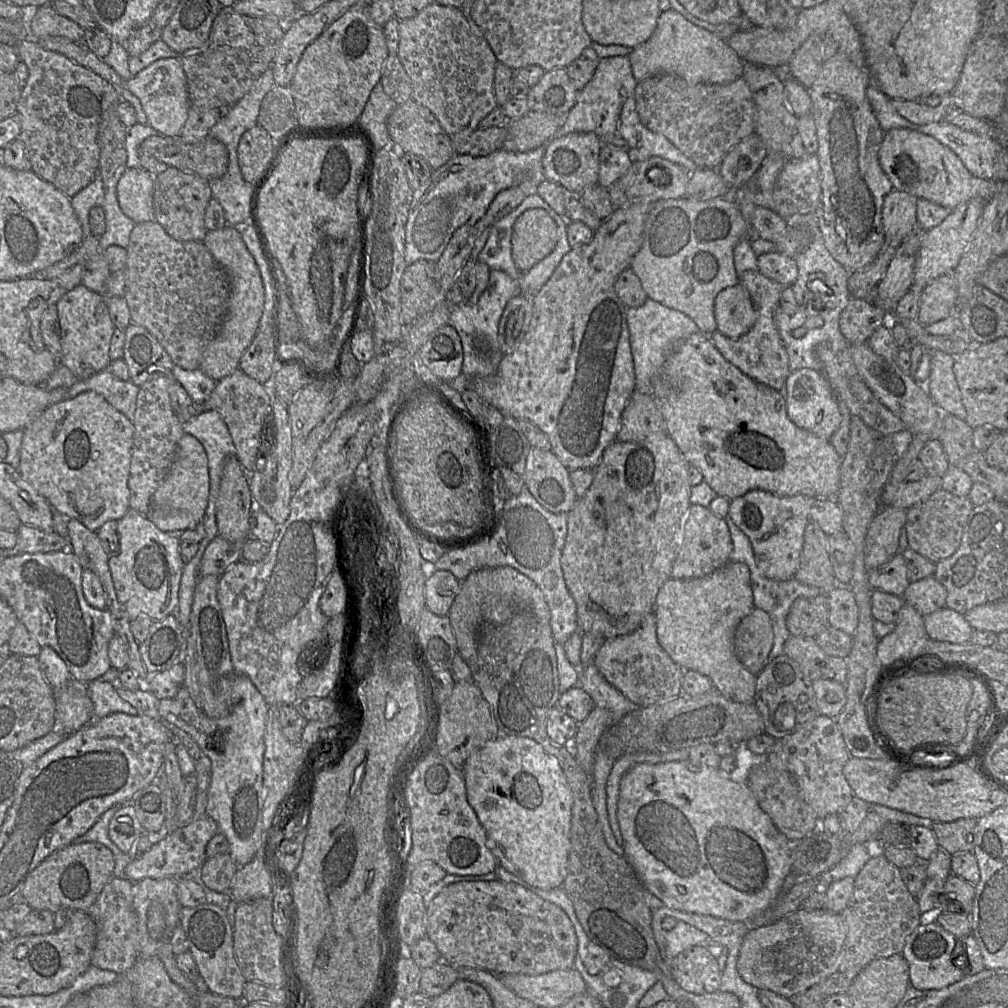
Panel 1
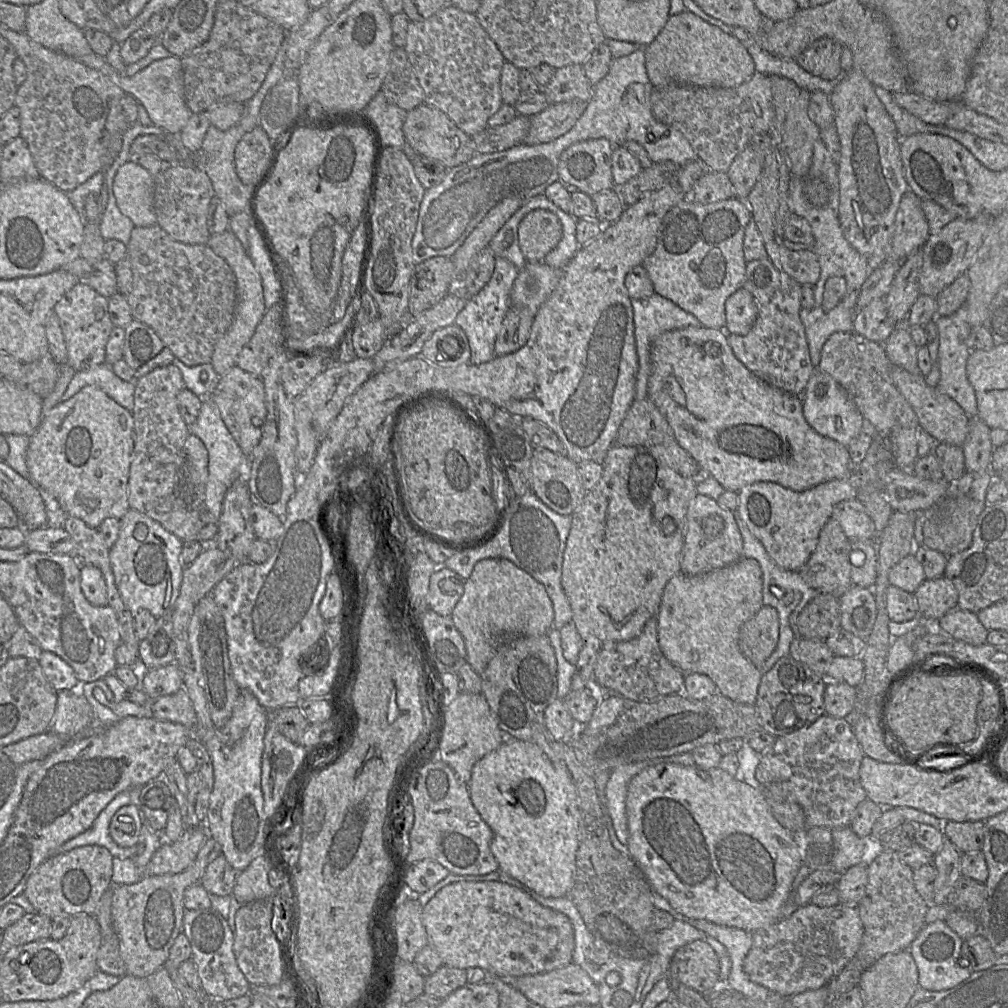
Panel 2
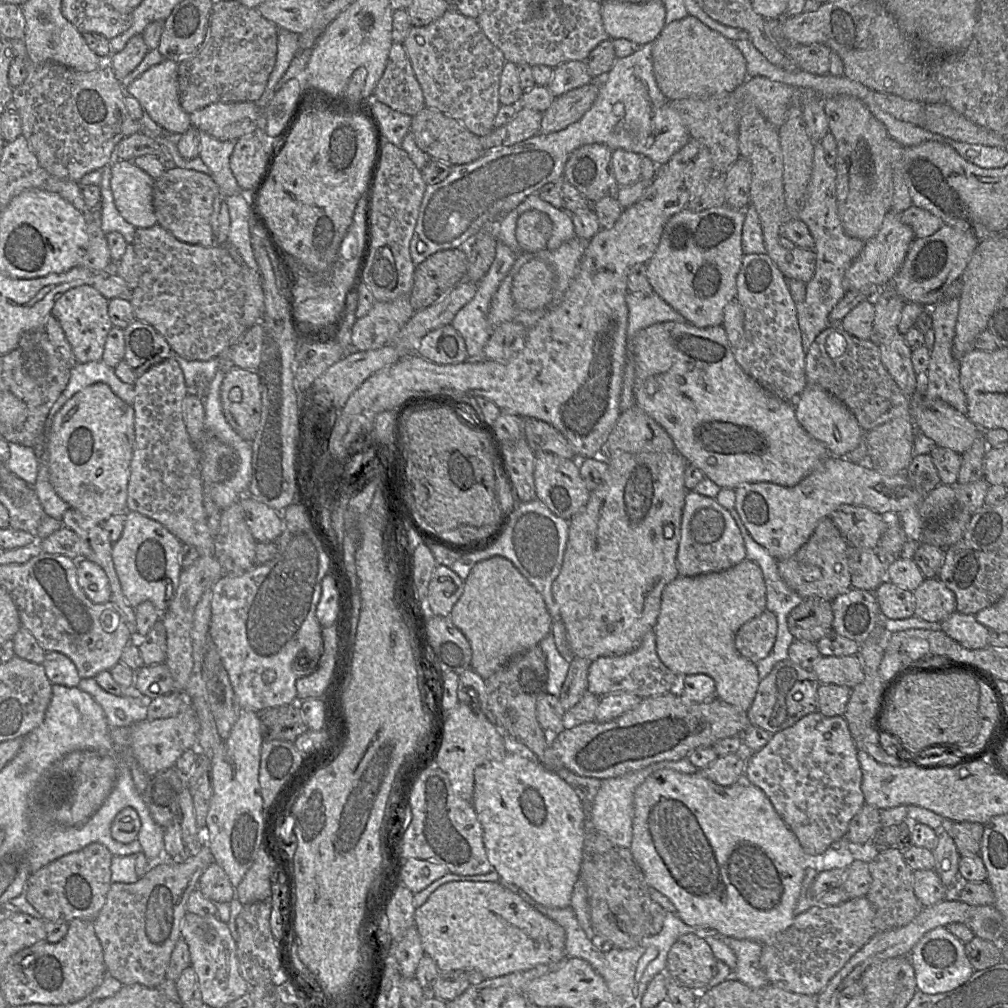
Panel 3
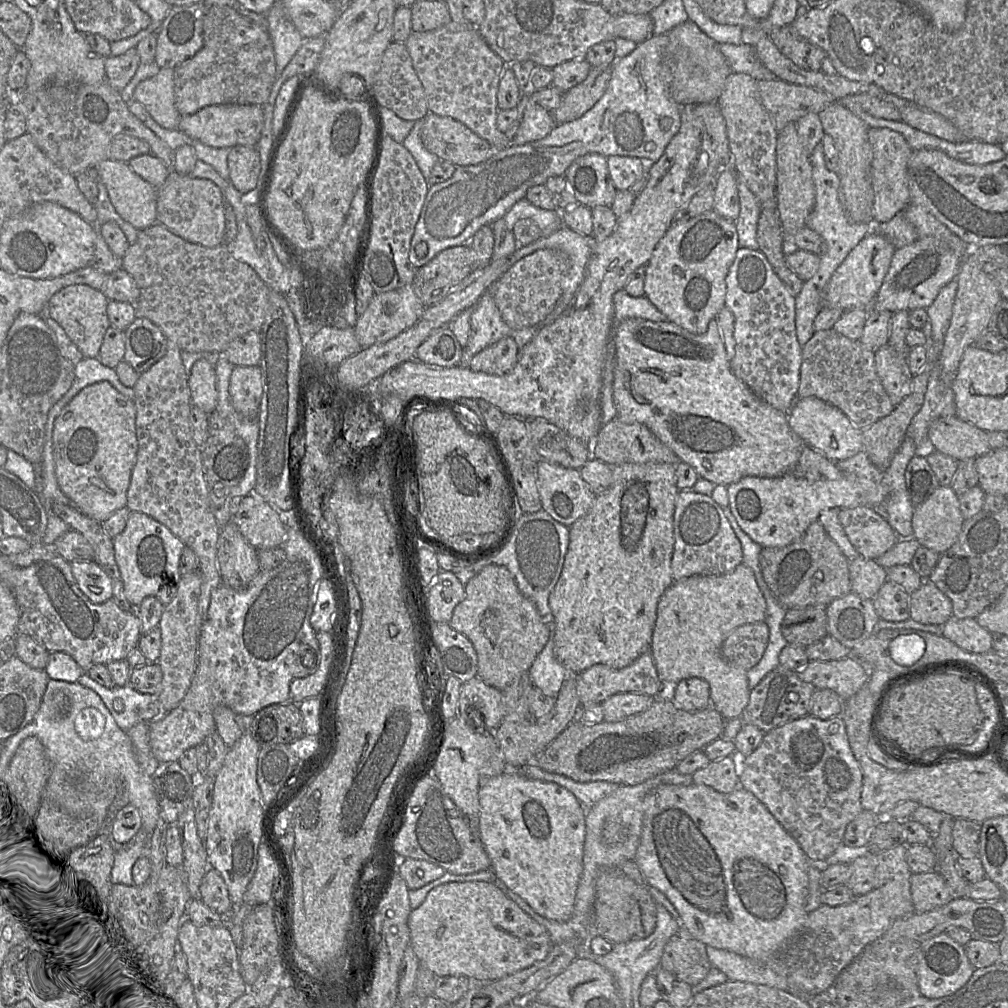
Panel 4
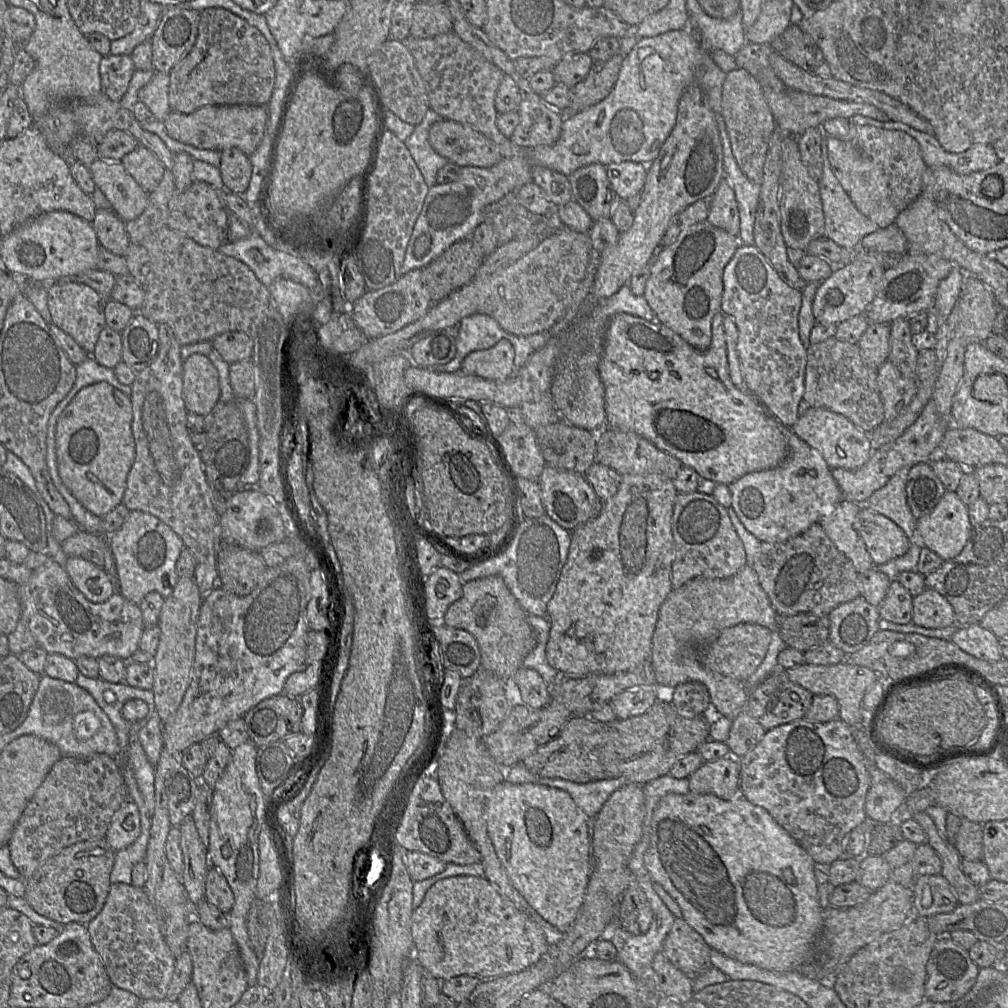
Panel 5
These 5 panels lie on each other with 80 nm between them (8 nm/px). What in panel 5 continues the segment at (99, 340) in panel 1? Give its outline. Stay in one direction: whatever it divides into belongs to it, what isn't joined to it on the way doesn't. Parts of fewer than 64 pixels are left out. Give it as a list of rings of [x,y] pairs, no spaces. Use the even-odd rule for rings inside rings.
[[[75,282],[49,283],[47,284],[47,306],[52,322],[66,334],[71,336],[75,342],[89,355],[92,355],[99,334],[106,327],[104,308],[107,300],[102,298],[93,288]]]

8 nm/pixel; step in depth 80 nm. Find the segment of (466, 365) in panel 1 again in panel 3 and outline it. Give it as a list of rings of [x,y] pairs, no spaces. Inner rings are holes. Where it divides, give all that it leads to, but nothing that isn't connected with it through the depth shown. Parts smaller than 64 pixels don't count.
[[[497,241],[495,259],[489,271],[477,284],[477,290],[474,297],[455,315],[451,322],[451,325],[458,331],[465,341],[467,354],[468,357],[470,357],[470,359],[466,360],[467,362],[480,362],[481,360],[487,360],[483,357],[483,349],[494,329],[488,319],[490,305],[494,294],[514,264],[516,257],[517,255],[508,246]]]

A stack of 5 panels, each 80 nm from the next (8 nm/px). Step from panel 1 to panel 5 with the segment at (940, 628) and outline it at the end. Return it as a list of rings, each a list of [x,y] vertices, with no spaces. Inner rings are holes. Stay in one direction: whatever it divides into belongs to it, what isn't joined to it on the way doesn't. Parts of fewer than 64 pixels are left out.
[[[979,623],[959,627],[951,641],[980,660],[996,662],[1002,659],[998,638]]]

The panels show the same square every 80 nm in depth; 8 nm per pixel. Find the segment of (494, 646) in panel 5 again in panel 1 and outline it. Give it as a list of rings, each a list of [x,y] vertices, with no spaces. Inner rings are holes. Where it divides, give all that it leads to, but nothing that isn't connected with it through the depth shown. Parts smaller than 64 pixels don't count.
[[[510,566],[485,567],[471,572],[462,581],[461,590],[448,614],[458,653],[467,663],[472,663],[477,655],[480,627],[486,623],[505,623],[518,612],[531,612],[541,621],[550,622],[550,609],[534,581]]]

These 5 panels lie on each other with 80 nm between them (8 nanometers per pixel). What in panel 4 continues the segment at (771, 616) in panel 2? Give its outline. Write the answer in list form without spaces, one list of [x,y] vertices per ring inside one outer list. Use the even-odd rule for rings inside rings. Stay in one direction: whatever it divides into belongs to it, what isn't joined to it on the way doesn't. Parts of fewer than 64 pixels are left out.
[[[765,621],[745,624],[728,635],[721,653],[730,665],[748,671],[760,662],[768,642],[769,627]]]

